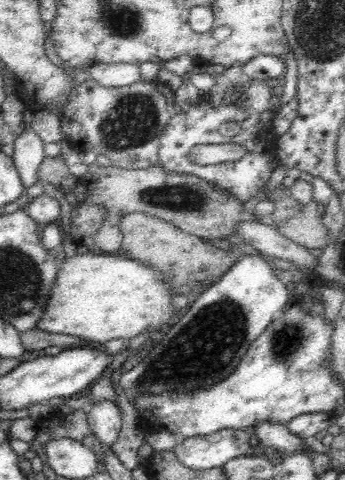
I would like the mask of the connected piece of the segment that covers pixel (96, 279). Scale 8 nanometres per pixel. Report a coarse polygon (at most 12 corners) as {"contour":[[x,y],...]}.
{"contour":[[77,253],[37,329],[127,342],[174,319],[151,265]]}

